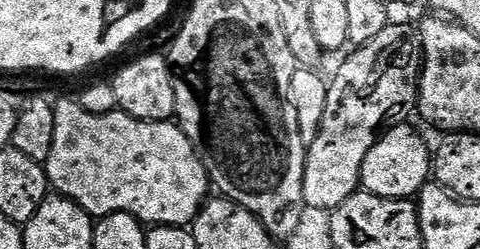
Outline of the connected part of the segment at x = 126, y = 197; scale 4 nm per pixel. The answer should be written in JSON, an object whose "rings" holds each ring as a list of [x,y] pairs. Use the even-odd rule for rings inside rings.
{"rings":[[[80,100],[57,101],[55,111],[55,143],[51,143],[51,155],[43,162],[50,186],[60,196],[71,199],[89,212],[90,217],[100,219],[112,213],[129,213],[146,226],[192,226],[211,193],[209,173],[203,167],[191,139],[172,120],[140,121],[120,111],[92,113],[82,107]]]}

